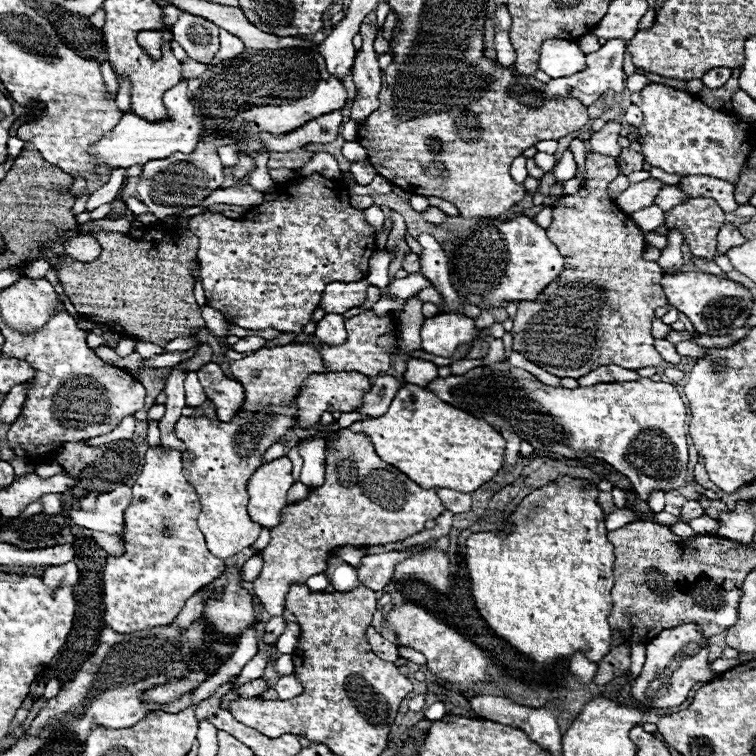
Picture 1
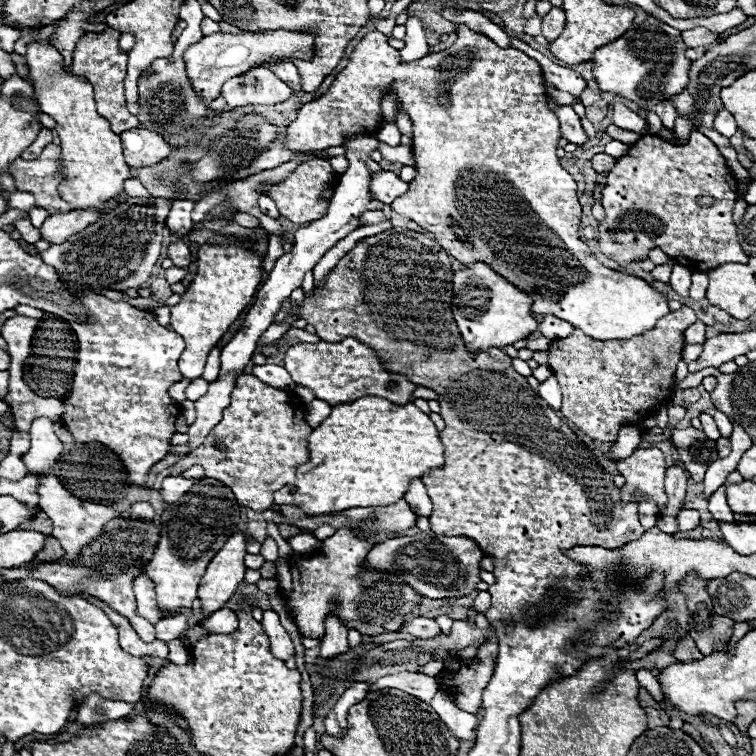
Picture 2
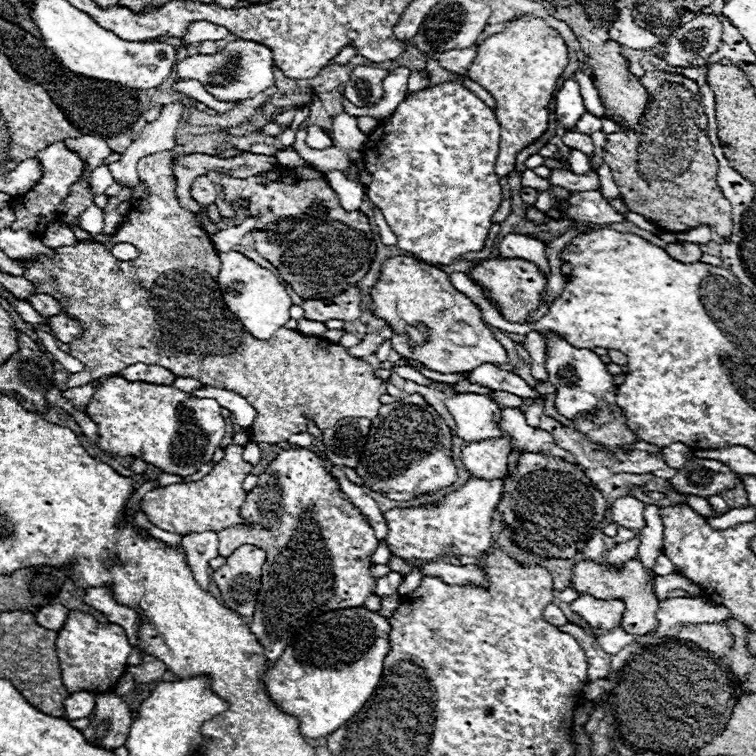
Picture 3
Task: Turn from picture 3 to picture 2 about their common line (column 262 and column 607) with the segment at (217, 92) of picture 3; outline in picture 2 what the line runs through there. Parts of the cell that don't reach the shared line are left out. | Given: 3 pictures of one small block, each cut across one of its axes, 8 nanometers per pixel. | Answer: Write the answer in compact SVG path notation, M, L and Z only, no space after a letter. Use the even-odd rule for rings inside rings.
M648 18L632 34L622 34L608 46L594 52L594 76L604 92L618 92L620 96L636 102L642 108L656 106L686 88L690 60L684 56L686 46L680 38L680 30Z

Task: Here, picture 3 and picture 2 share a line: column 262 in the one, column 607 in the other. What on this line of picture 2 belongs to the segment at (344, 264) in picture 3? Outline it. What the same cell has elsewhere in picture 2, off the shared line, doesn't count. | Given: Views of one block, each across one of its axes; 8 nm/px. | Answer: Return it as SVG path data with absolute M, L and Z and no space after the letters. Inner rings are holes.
M692 132L690 142L686 146L674 146L660 136L646 134L636 144L632 144L628 152L622 158L618 158L614 168L608 172L608 182L602 188L602 200L600 200L602 206L606 208L606 218L598 222L598 248L602 254L612 258L620 266L626 266L630 262L644 262L650 250L654 248L662 248L664 254L668 254L678 264L688 266L692 272L708 272L728 262L746 264L748 256L742 252L738 244L736 224L732 220L732 208L738 198L736 190L738 184L734 176L730 176L730 170L726 168L722 154L704 134ZM700 196L712 196L714 204L700 206L698 204ZM704 238L710 238L712 246L706 246Z

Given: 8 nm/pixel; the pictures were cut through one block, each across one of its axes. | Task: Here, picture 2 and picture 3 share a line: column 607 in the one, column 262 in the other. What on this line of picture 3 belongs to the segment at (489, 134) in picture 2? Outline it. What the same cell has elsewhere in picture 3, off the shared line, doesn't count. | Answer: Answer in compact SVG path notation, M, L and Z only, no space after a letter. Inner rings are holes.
M240 252L220 254L220 260L222 268L218 274L218 286L222 290L226 306L236 314L244 328L248 328L250 334L254 334L258 340L268 340L278 328L282 328L290 320L288 312L292 300L290 294L286 292L286 286L270 270L258 266Z

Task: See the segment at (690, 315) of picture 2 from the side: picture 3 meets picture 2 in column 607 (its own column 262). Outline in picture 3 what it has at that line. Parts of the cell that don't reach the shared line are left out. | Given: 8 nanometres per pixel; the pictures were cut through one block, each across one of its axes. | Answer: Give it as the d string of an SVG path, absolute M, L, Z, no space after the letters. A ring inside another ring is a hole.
M184 142L176 144L172 150L140 158L138 174L146 184L148 194L132 204L128 220L116 228L108 242L94 242L90 246L78 242L76 246L54 248L54 258L38 256L36 260L22 262L24 278L34 284L36 292L56 298L60 306L64 306L64 314L76 318L84 326L84 334L68 344L68 354L84 364L82 372L68 374L68 388L116 374L134 362L162 366L174 376L190 376L206 386L242 394L256 410L256 418L250 426L252 440L268 444L286 442L292 434L306 432L308 416L314 418L320 430L326 430L342 418L374 418L382 406L380 396L386 392L386 386L384 380L374 378L374 368L370 364L350 356L346 348L340 348L334 342L302 336L288 328L280 328L268 342L260 342L248 334L242 322L228 310L218 286L218 252L196 214L184 210L174 192L174 158L192 152L194 146ZM118 242L132 242L140 250L140 256L130 262L116 260L110 254L110 248ZM172 270L184 278L168 278Z

